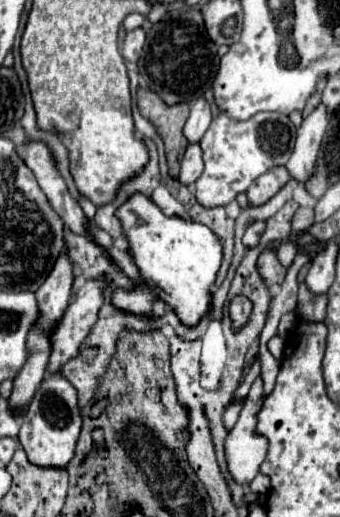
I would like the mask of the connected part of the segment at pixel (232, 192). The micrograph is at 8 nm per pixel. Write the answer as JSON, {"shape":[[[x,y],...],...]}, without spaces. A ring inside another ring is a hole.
{"shape":[[[275,111],[257,113],[247,121],[233,121],[225,113],[221,113],[217,119],[213,119],[211,127],[205,131],[205,135],[201,139],[205,171],[195,181],[195,197],[197,197],[197,201],[203,207],[221,207],[221,205],[231,203],[239,193],[245,193],[249,189],[249,185],[259,175],[263,175],[265,171],[269,171],[273,167],[285,165],[289,161],[289,155],[293,153],[293,145],[295,145],[295,135],[297,135],[297,127],[283,113],[275,113]]]}

